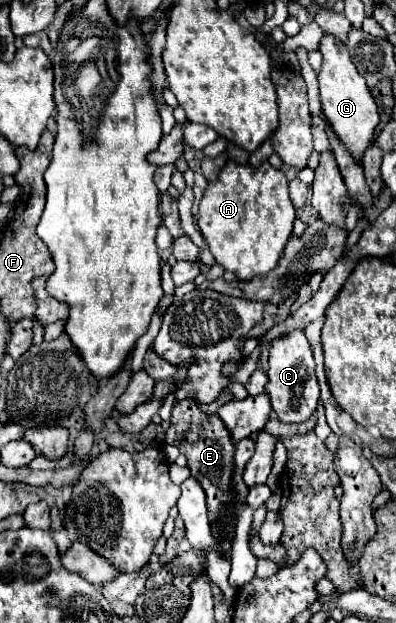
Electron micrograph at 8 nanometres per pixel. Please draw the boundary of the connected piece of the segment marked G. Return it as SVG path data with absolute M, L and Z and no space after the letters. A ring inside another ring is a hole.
M324 36L320 42L320 52L324 56L322 70L318 72L322 114L328 120L332 132L346 146L354 162L362 162L364 152L374 144L374 138L376 138L374 132L380 124L378 106L366 86L366 80L358 74L356 66L350 62L350 54L342 42L338 42L336 38Z

